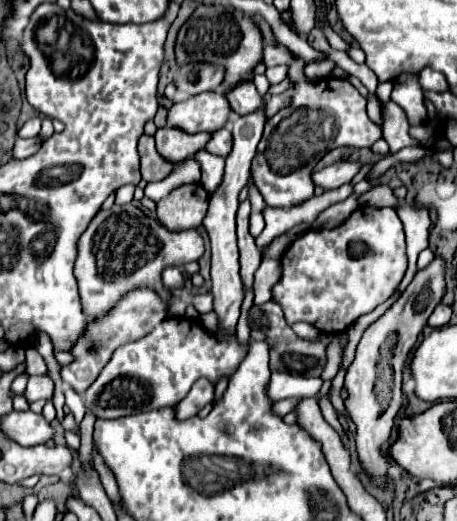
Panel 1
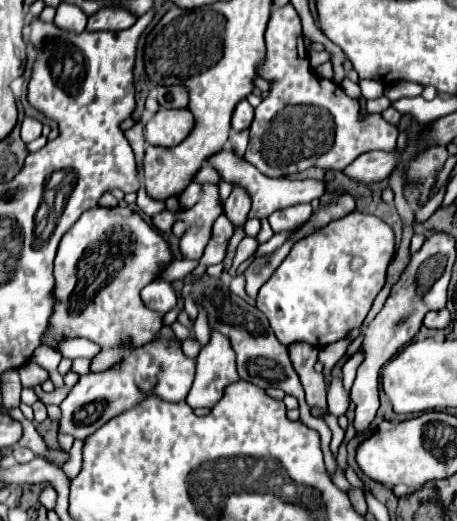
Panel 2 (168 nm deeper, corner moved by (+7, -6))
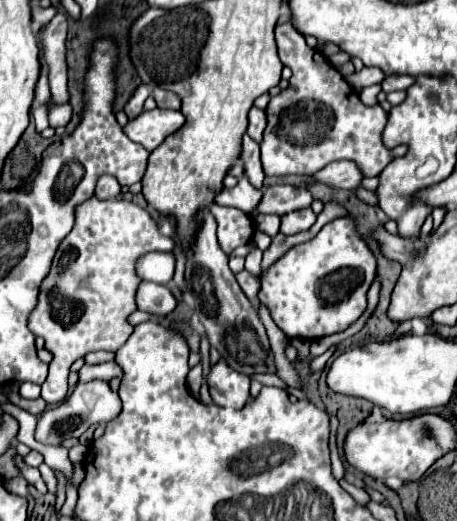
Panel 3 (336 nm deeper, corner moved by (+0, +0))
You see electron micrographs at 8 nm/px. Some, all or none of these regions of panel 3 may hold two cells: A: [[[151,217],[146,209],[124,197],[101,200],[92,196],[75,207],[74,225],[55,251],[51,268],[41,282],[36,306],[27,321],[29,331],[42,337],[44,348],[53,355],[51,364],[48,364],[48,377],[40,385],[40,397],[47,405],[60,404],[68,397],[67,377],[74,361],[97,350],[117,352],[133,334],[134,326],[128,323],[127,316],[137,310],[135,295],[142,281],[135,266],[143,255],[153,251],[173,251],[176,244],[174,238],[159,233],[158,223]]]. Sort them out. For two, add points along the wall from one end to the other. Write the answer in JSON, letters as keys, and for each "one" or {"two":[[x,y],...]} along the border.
{"A":"one"}

